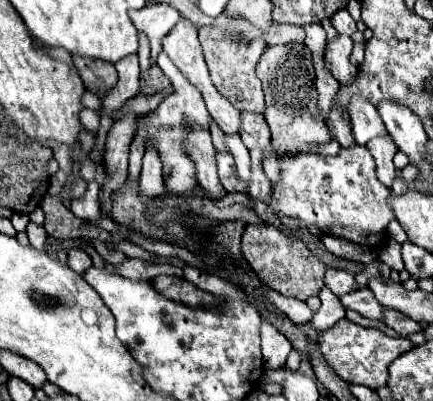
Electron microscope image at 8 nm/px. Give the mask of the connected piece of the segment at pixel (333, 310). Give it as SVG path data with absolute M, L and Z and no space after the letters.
M326 287L320 291L318 296L321 306L311 319L310 325L324 331L345 317L345 308L339 298Z

